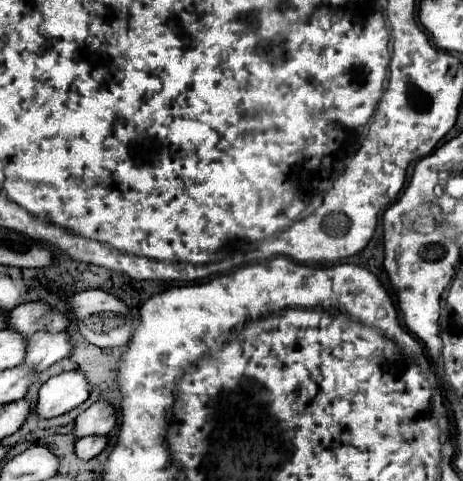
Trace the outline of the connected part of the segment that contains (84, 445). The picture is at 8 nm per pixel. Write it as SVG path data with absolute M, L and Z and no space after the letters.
M82 437L74 445L74 453L82 461L94 459L106 447L106 437Z

